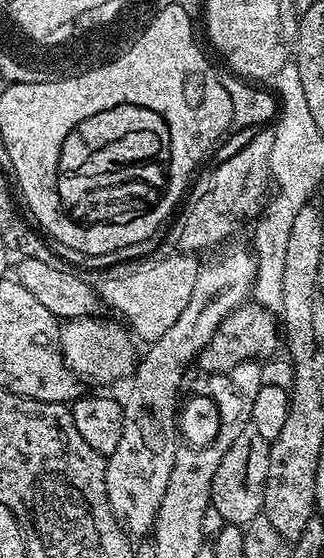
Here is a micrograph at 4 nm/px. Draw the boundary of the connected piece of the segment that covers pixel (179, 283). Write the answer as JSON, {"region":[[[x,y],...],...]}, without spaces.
{"region":[[[192,254],[175,255],[157,255],[139,262],[121,263],[112,274],[116,276],[98,284],[99,299],[105,305],[113,304],[128,319],[127,327],[135,335],[137,332],[144,342],[162,338],[162,334],[166,334],[166,330],[170,330],[170,326],[178,322],[178,316],[182,314],[182,310],[186,310],[186,304],[194,294],[194,284],[198,282],[202,267],[201,261],[196,261],[199,259]]]}

